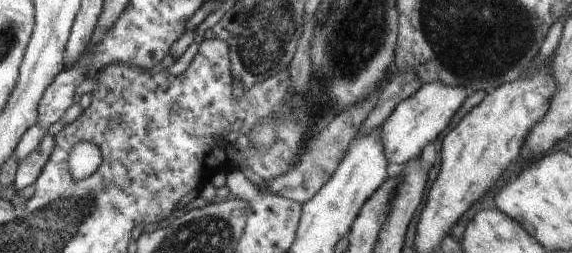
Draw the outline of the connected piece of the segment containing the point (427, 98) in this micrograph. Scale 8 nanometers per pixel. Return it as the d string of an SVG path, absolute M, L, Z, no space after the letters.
M440 81L422 84L411 97L404 99L394 109L392 116L380 127L388 162L402 165L420 156L424 147L435 141L448 127L466 98L466 89L461 86L450 86Z

